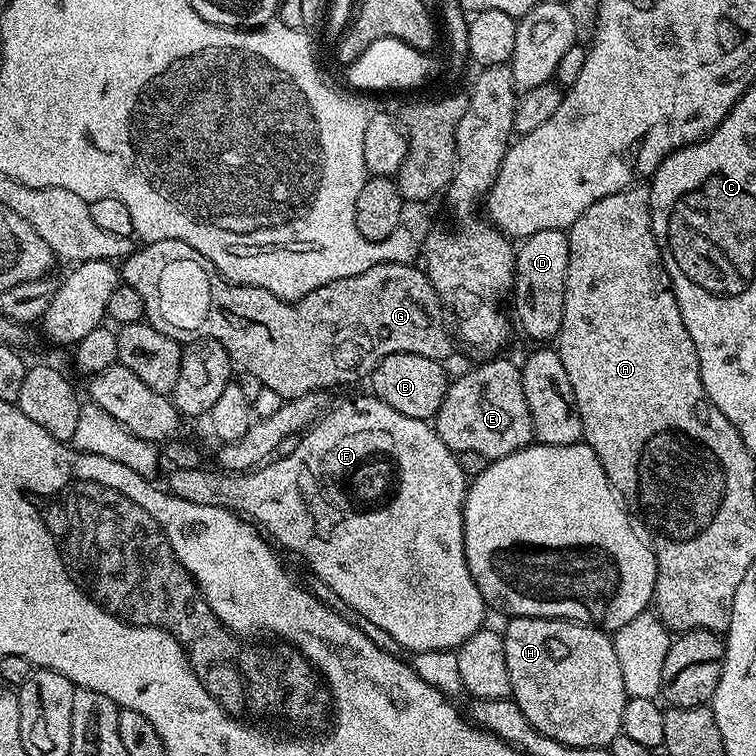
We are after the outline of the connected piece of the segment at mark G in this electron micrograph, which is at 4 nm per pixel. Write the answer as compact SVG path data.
M177 240L147 241L122 261L118 271L123 283L142 294L144 315L154 330L177 342L218 342L241 373L253 375L261 389L269 388L284 402L371 377L378 362L390 358L390 354L409 352L444 362L452 352L452 336L444 325L445 305L428 281L428 273L412 262L370 266L362 274L338 278L338 282L318 286L318 290L310 290L310 294L294 301L279 300L270 290L249 284L233 284L194 246Z

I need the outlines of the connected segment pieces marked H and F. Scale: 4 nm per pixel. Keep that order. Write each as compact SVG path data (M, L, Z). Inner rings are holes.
M513 616L507 621L508 625L502 628L505 644L506 669L509 670L511 699L516 701L522 714L530 722L534 730L538 730L546 738L554 738L554 742L562 742L566 746L590 746L591 748L608 748L615 736L620 735L622 726L622 710L628 701L628 694L623 686L622 669L615 654L613 637L602 628L593 624L579 624L577 620L561 620L550 616Z
M371 394L356 396L353 400L344 400L333 412L327 412L325 411L295 441L296 448L289 447L287 449L289 452L284 457L281 455L279 458L243 474L219 474L220 476L214 477L213 480L211 474L204 472L205 470L172 470L169 471L168 484L166 483L167 491L186 502L198 502L198 506L231 508L233 512L243 514L249 521L255 522L281 549L284 547L289 548L292 552L297 552L308 563L309 570L346 607L353 608L361 616L361 618L359 617L361 621L369 620L367 623L371 627L386 630L386 634L390 634L390 638L394 638L394 642L401 649L405 648L405 653L429 652L430 650L446 652L458 649L460 644L466 642L471 635L485 627L486 605L470 574L470 566L466 566L464 499L468 493L469 481L465 477L457 453L449 450L446 442L442 442L442 438L438 438L435 427L429 421L406 418L406 414L398 414L398 410L386 406L386 402L382 402Z

